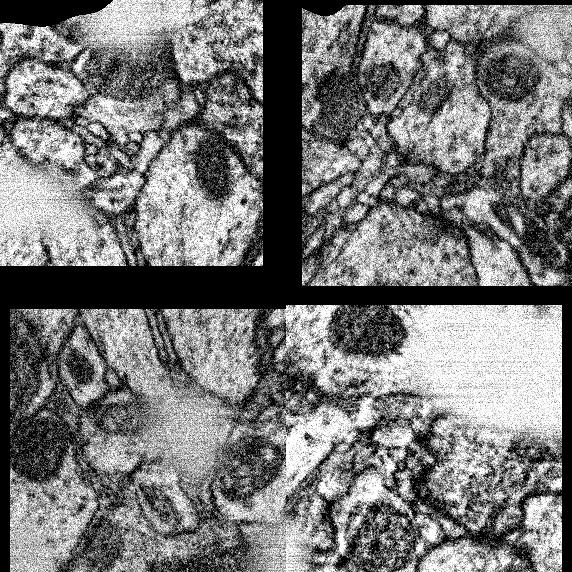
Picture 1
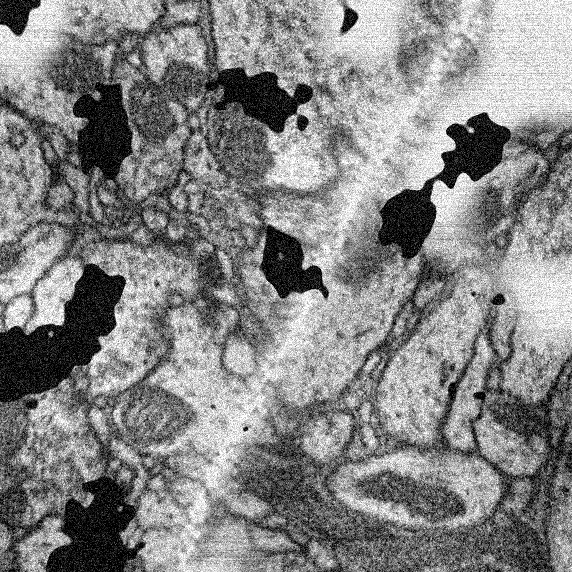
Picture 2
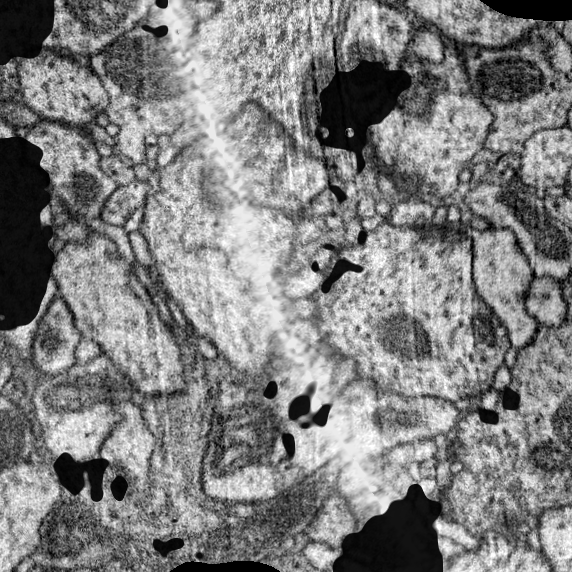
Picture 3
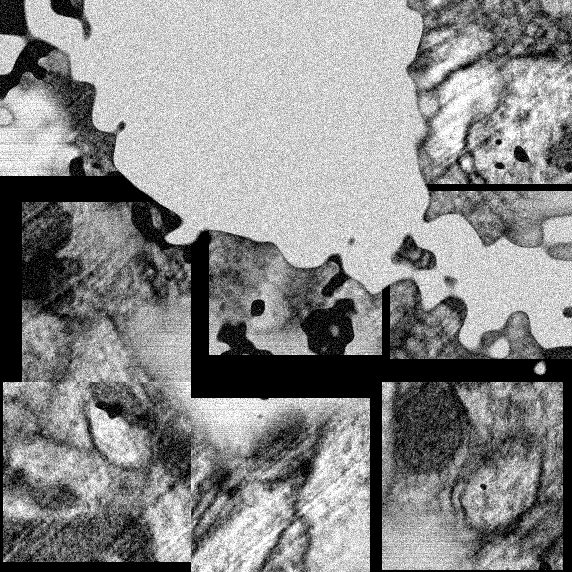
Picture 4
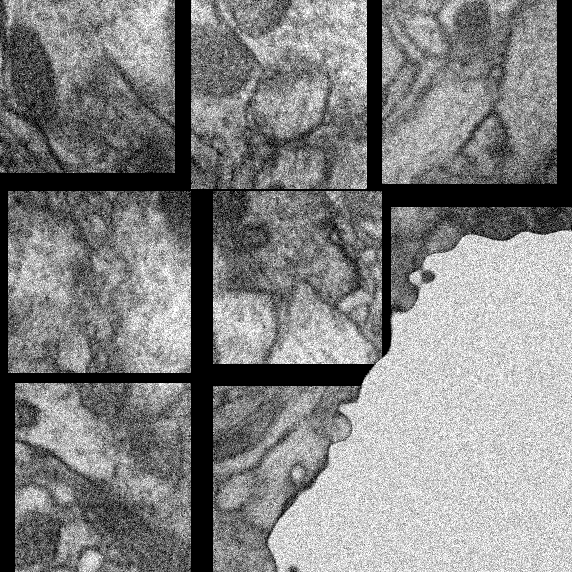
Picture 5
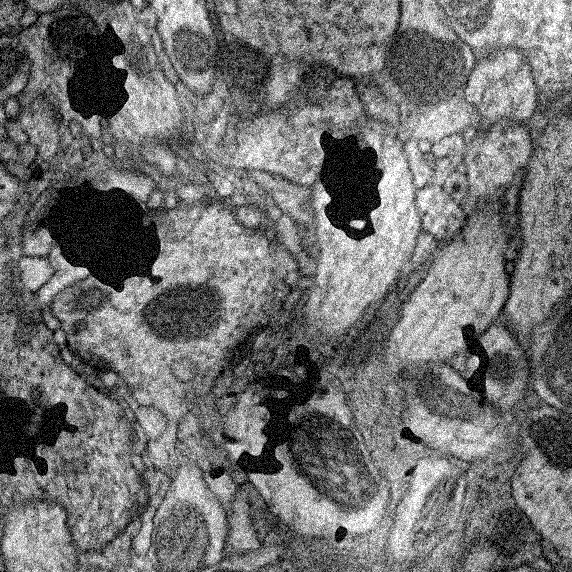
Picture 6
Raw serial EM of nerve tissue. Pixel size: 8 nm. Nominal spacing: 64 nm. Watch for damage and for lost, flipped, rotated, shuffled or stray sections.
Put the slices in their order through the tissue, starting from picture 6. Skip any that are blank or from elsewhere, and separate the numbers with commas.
6, 1, 3, 5, 4, 2

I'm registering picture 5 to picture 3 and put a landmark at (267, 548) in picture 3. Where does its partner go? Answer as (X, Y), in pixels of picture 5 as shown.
(132, 555)

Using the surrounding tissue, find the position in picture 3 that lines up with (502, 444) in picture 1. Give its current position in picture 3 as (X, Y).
(516, 450)

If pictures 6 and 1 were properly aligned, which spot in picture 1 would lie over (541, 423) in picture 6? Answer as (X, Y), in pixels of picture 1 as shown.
(55, 426)

